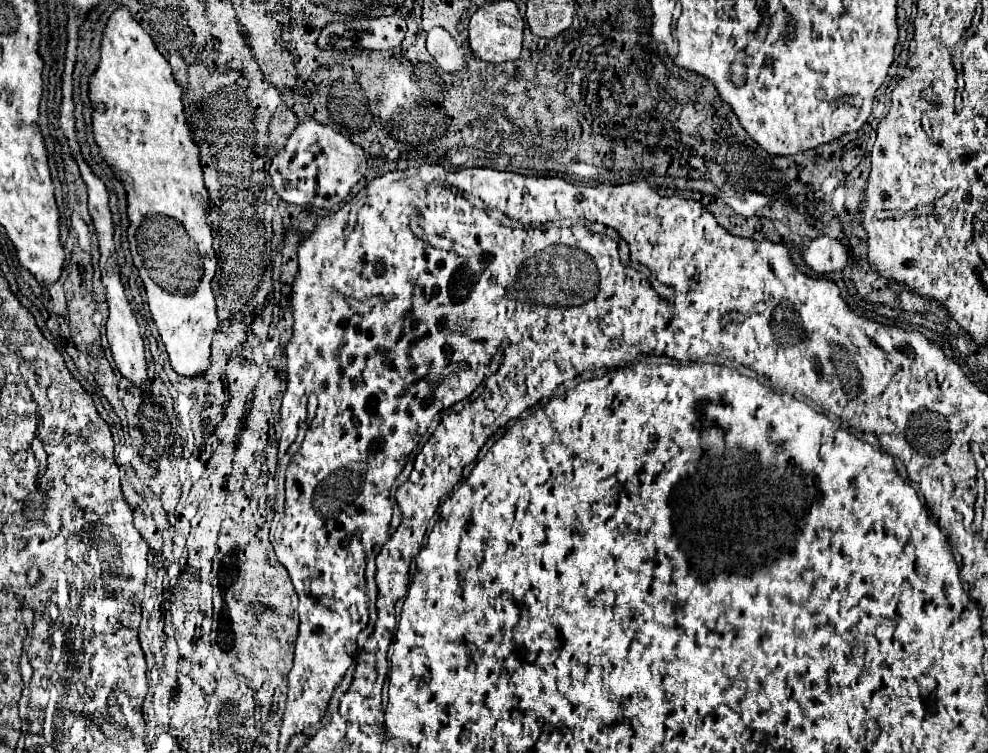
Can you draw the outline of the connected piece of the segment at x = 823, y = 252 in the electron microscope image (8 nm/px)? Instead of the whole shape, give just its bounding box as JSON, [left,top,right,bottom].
[803,236,849,274]

